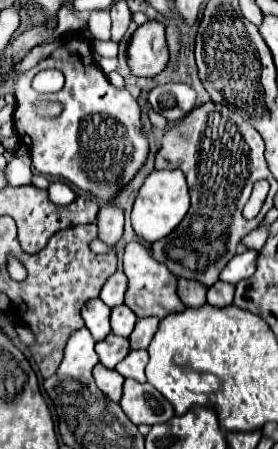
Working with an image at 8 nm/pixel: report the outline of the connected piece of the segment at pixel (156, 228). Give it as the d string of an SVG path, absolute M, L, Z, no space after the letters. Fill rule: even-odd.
M153 170L137 194L131 212L131 224L139 238L147 242L157 242L165 238L169 232L173 232L173 228L185 218L187 210L189 210L189 188L185 182L185 174L181 170Z

